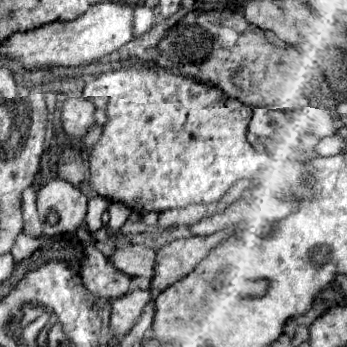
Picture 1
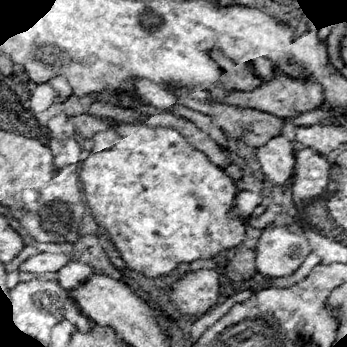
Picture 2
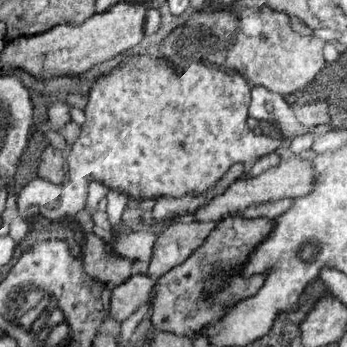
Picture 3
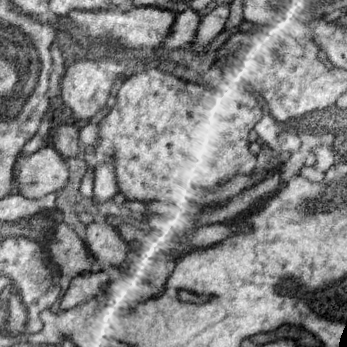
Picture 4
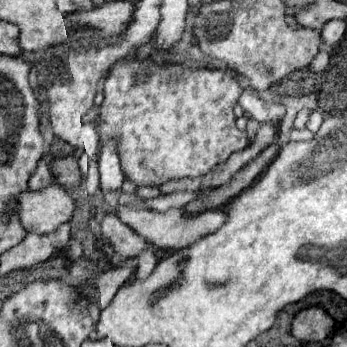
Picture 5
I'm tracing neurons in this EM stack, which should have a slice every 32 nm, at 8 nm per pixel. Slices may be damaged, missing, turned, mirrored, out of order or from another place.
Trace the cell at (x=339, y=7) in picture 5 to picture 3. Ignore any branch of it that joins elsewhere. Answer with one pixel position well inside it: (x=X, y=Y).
(x=314, y=6)

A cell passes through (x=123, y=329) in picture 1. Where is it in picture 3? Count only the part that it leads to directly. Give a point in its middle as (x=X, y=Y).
(x=129, y=296)

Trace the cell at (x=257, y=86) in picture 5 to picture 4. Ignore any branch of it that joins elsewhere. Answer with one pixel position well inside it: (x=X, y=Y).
(x=294, y=82)

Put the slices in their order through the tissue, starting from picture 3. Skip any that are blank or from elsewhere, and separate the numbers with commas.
3, 1, 2, 4, 5

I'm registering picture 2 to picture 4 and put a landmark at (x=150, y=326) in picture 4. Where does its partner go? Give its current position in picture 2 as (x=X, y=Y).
(x=308, y=63)

